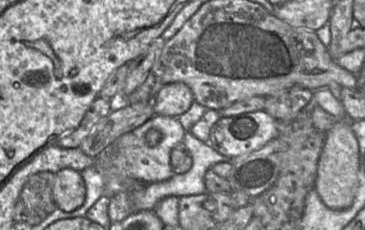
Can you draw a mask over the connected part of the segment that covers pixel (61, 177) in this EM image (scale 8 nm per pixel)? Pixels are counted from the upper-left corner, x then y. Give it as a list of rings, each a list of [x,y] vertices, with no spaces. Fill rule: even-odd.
[[[64,168],[55,174],[53,199],[59,209],[72,212],[81,207],[86,198],[86,186],[81,172]]]

